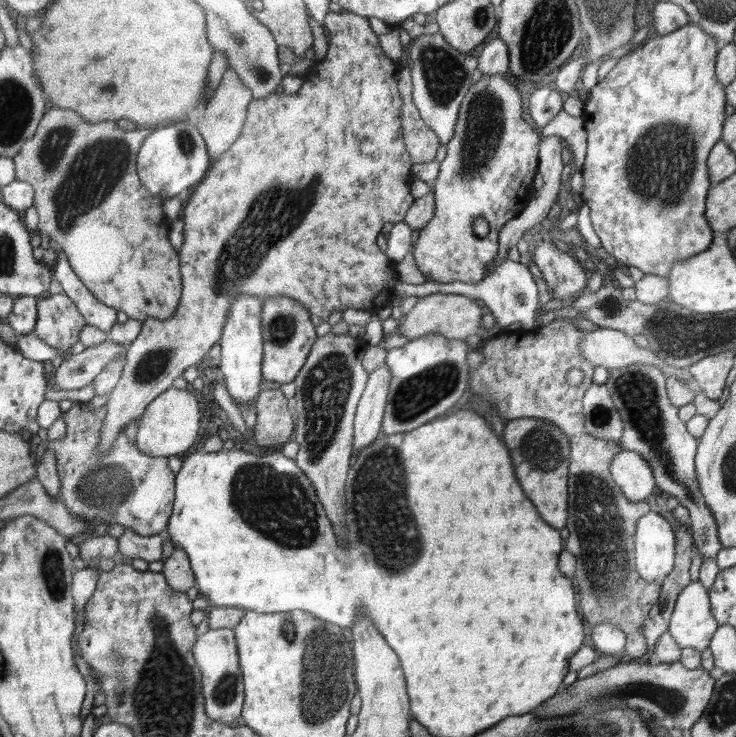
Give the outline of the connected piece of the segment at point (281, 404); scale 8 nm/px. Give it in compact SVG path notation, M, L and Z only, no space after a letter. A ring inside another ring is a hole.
M280 389L259 392L255 403L256 426L254 442L260 446L285 444L292 440L295 423L288 409L287 398Z

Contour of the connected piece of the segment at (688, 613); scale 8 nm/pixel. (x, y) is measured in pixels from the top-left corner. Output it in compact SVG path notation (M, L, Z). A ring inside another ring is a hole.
M699 581L690 582L676 600L668 632L681 650L694 648L702 653L718 627L710 610L708 591Z

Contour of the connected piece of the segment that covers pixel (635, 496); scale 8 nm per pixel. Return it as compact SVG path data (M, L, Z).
M622 449L611 462L609 471L630 502L645 501L656 488L650 465L630 450Z

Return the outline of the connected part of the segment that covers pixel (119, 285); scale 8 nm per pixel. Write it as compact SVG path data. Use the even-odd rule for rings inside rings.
M52 107L45 112L42 121L38 124L36 133L34 133L34 137L30 138L13 158L16 180L27 182L34 191L33 205L36 207L39 215L36 232L46 234L53 245L63 250L72 270L100 302L110 306L115 311L122 310L129 318L139 320L141 323L147 317L166 320L174 315L181 299L183 287L179 265L180 256L177 250L172 247L170 241L168 241L169 220L163 211L163 198L154 196L146 190L142 181L139 180L136 170L137 154L140 147L142 147L144 140L154 130L155 128L138 128L134 132L124 132L118 126L117 121L86 122L82 117L78 116L78 113L72 110Z

